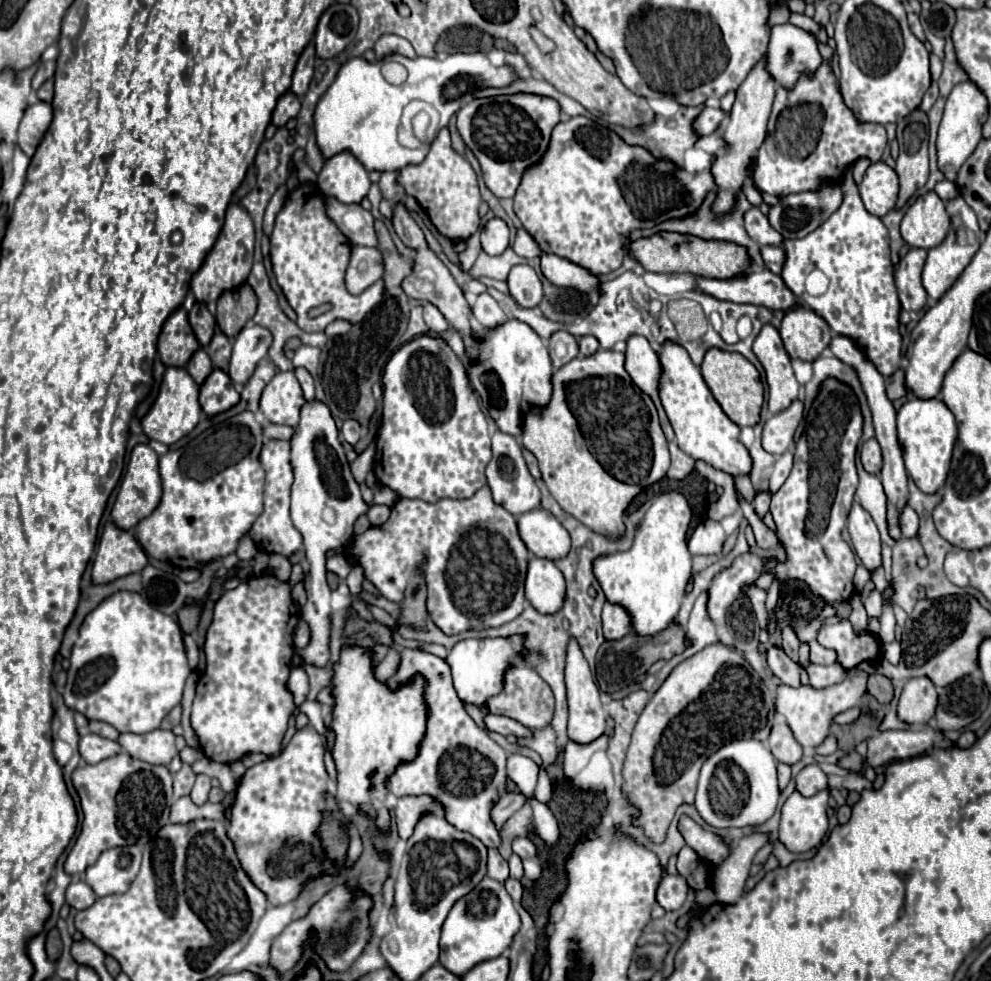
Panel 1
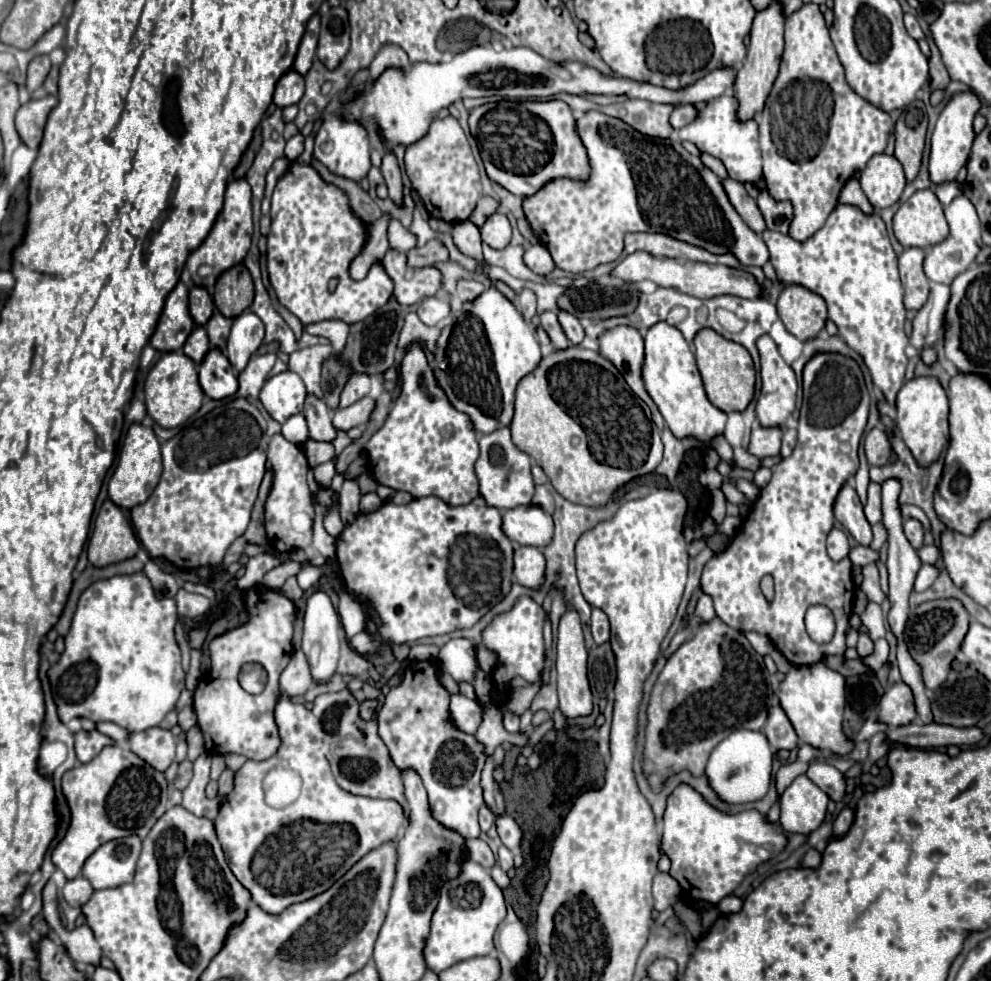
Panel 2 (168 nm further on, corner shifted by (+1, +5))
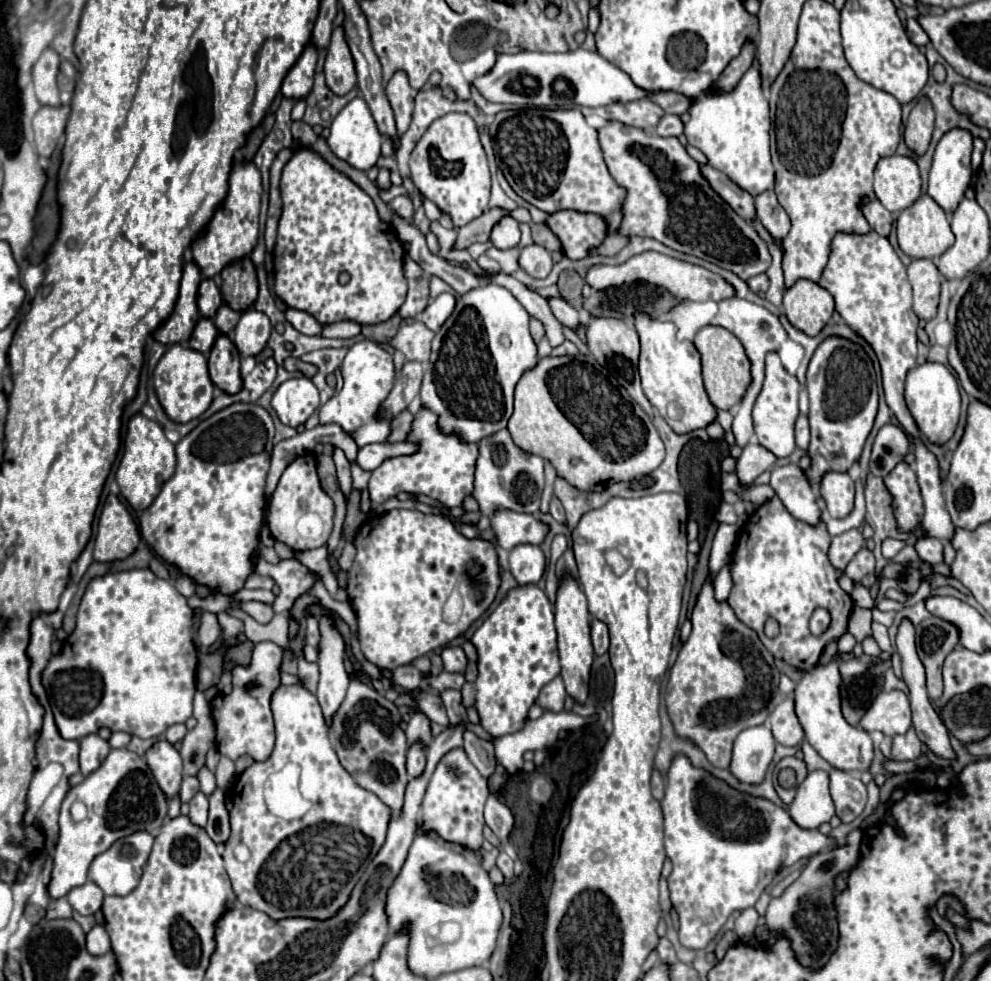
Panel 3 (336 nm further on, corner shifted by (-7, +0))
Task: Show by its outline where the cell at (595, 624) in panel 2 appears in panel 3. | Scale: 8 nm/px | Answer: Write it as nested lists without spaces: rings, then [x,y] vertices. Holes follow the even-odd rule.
[[[592,619],[592,645],[594,645],[596,655],[604,655],[610,645],[608,625],[602,623],[600,619]]]

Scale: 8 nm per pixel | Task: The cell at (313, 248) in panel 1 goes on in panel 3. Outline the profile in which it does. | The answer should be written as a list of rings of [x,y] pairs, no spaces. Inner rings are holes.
[[[308,147],[298,149],[294,153],[294,157],[288,161],[288,165],[284,167],[282,181],[280,181],[280,193],[282,193],[282,217],[280,217],[280,223],[278,223],[278,241],[276,241],[276,247],[274,247],[274,279],[276,279],[274,291],[276,291],[276,295],[288,307],[310,313],[320,325],[330,325],[330,323],[336,323],[336,321],[356,321],[358,325],[374,325],[374,323],[388,321],[400,309],[400,305],[404,303],[404,297],[406,297],[406,277],[404,277],[404,271],[402,271],[404,247],[402,247],[394,227],[390,223],[380,221],[372,199],[358,185],[352,185],[352,181],[348,181],[348,177],[344,177],[342,173],[336,173],[336,169],[332,169],[326,161],[320,161],[320,155],[312,153],[312,149],[308,149]],[[342,271],[346,271],[350,275],[350,281],[346,285],[338,283],[338,275]]]

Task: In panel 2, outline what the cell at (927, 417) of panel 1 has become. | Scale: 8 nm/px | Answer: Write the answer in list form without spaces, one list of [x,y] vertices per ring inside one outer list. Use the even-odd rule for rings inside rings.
[[[916,376],[912,380],[906,380],[904,386],[898,392],[896,398],[896,410],[898,410],[898,432],[914,458],[920,466],[928,466],[934,460],[940,458],[944,446],[950,440],[948,430],[948,396],[942,388],[940,380],[934,376]]]

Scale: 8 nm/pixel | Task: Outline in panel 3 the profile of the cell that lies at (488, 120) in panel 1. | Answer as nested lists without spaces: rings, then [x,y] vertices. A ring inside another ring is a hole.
[[[536,109],[500,111],[488,127],[496,163],[510,187],[534,207],[554,213],[560,209],[576,209],[598,213],[608,221],[610,233],[620,225],[620,205],[624,189],[610,177],[596,129],[592,129],[578,109]]]

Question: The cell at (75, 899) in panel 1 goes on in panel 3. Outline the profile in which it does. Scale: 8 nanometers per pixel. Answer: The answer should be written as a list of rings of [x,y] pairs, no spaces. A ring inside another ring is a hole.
[[[86,881],[84,885],[68,893],[68,901],[72,909],[78,911],[80,915],[94,915],[102,907],[102,899],[104,899],[104,893],[94,881]]]

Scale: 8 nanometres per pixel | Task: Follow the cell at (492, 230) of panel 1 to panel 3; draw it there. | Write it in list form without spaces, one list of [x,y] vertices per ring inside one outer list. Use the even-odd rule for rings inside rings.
[[[510,215],[502,217],[490,235],[490,241],[496,249],[512,249],[520,243],[520,229],[518,229],[518,221],[512,219]]]

